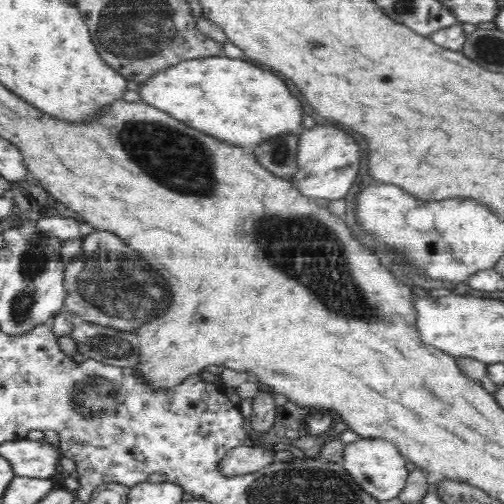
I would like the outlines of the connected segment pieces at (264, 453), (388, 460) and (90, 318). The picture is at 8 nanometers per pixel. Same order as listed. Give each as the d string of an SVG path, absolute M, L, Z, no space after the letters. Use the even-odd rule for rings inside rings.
M242 444L232 448L219 462L219 471L224 476L244 475L257 472L264 466L275 462L275 453L271 449L255 444Z
M360 437L356 442L345 443L342 465L344 470L364 492L376 497L379 501L398 498L407 484L407 459L400 454L394 443L382 439Z
M96 231L82 238L82 250L67 261L64 268L64 309L74 313L79 320L134 332L142 322L162 316L160 312L170 308L172 302L168 284L164 284L160 273L150 270L142 256L132 250L112 232Z

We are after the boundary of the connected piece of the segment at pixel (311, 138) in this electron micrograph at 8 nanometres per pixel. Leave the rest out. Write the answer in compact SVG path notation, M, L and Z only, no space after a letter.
M314 126L308 128L304 134L299 134L296 158L299 169L288 178L293 182L293 187L304 196L331 201L344 198L352 188L362 155L360 146L350 134L334 126Z

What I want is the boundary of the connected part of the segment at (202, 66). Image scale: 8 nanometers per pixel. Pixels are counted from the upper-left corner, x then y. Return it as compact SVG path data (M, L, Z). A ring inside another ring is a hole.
M222 56L192 59L165 68L139 85L140 100L171 114L188 126L216 138L251 149L284 132L294 132L302 122L302 106L278 76L252 66L248 60Z

